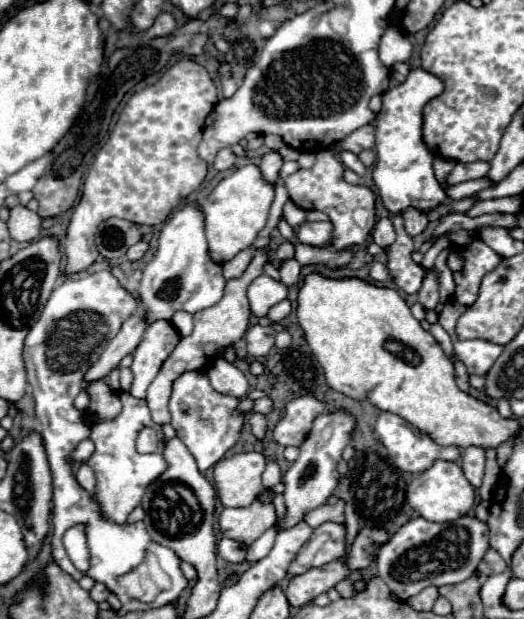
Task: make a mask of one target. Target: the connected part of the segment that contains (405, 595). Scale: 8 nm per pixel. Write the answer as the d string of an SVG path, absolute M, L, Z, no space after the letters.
M465 515L455 523L429 523L423 517L407 521L391 539L381 545L375 565L377 575L403 601L421 593L429 585L461 583L473 575L485 551L489 549L489 529L473 515Z

